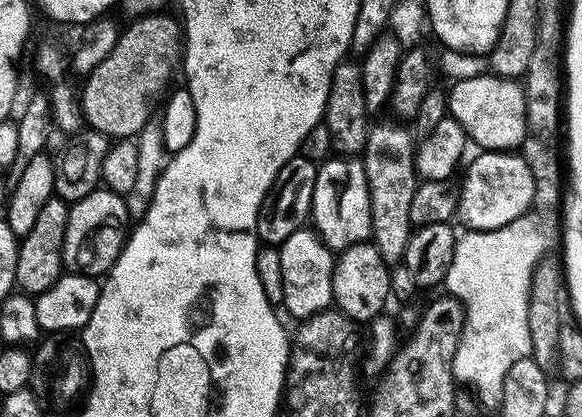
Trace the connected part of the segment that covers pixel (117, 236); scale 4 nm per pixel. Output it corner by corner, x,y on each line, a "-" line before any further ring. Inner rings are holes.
107,189
86,193
86,197
71,204
68,209
66,241
62,245
64,271
73,275
107,276
108,271
122,253
124,241
129,234
130,216
125,196

